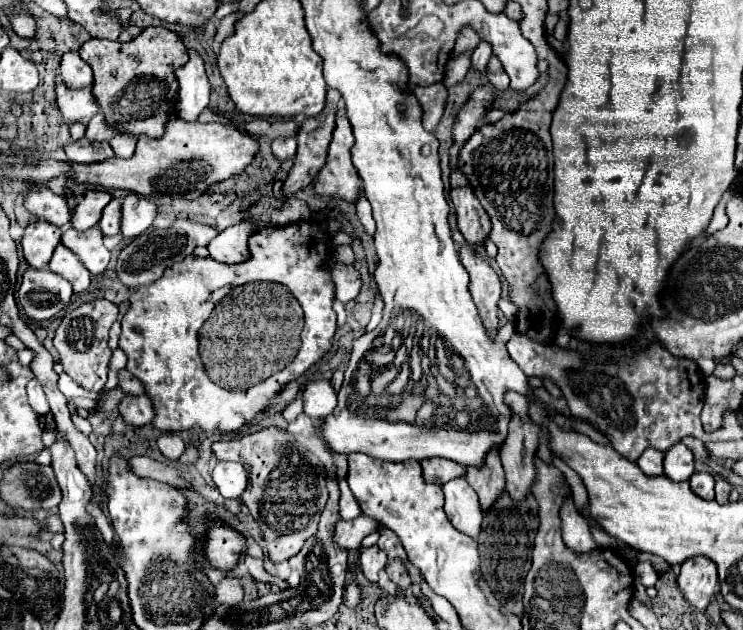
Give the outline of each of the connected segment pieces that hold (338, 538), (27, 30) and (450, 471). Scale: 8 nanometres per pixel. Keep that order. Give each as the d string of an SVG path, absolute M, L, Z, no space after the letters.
M364 513L352 521L338 521L334 527L334 543L338 543L346 551L358 549L362 545L362 539L368 533L376 531L376 527L378 523Z
M20 9L12 15L10 19L12 23L12 29L20 35L20 37L34 37L34 29L36 29L36 23L30 15L24 15Z
M430 457L420 461L422 463L422 475L428 483L436 483L436 485L444 485L454 477L464 475L464 467L460 463L452 463L450 459L438 459L438 457Z

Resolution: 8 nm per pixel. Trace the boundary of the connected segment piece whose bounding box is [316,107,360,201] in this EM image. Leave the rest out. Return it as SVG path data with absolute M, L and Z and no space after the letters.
M346 109L336 113L336 129L328 149L328 159L316 179L316 191L320 195L332 195L346 201L356 201L360 177L356 167L352 167L350 149L354 145L352 127L346 117Z

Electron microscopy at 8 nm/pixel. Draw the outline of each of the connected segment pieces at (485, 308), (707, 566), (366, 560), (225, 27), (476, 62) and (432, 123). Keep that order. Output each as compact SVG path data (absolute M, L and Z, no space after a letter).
M460 247L460 259L470 275L470 293L476 301L478 313L486 327L486 333L494 339L498 333L498 301L500 301L500 279L496 271L486 263L484 257L474 253L472 247Z
M692 557L682 563L678 573L678 587L686 601L698 611L704 611L708 607L710 597L716 593L716 585L716 563L708 557Z
M372 545L372 547L360 547L360 559L358 561L360 561L360 569L362 569L364 577L370 581L378 581L378 571L386 567L388 559L380 547Z
M234 11L230 15L226 15L222 21L220 21L220 27L218 27L218 33L216 33L216 41L224 41L226 37L230 37L234 33L234 23L242 17L240 11Z
M482 41L482 43L474 49L474 53L472 53L472 69L480 71L480 73L486 73L488 59L490 59L490 45Z
M434 83L428 87L416 85L414 89L416 99L420 101L422 109L424 109L424 127L430 131L436 131L436 125L442 117L444 111L444 101L446 101L446 89L442 83Z

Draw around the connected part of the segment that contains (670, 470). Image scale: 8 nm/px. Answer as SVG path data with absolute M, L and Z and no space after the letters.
M676 443L664 453L664 475L668 475L672 481L688 481L694 473L694 455L692 451Z

